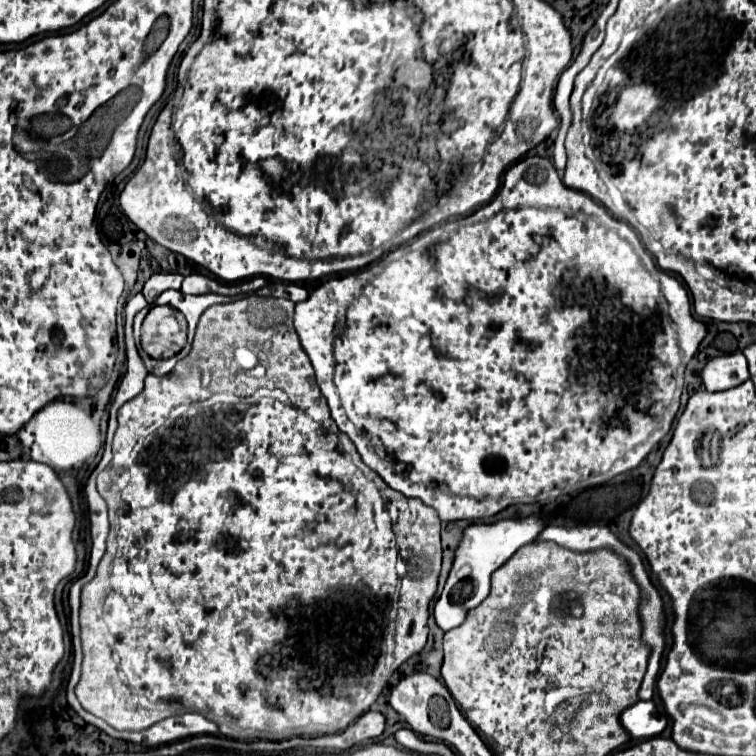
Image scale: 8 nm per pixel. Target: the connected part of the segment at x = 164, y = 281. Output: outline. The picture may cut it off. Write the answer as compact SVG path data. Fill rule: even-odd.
M156 273L156 275L152 275L148 281L146 281L146 285L144 285L144 289L142 289L142 295L146 297L146 301L148 301L148 305L154 305L154 301L156 301L156 297L162 293L162 291L166 291L166 289L180 289L180 285L182 285L182 275L180 273Z

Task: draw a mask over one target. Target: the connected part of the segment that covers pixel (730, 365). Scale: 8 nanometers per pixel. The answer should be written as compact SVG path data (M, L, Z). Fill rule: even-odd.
M742 351L714 357L712 361L708 361L708 365L702 371L704 387L712 393L738 387L746 379L750 379L750 373L748 373L748 363Z

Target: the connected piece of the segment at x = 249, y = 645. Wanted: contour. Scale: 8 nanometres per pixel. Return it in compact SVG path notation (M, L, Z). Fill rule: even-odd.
M255 293L244 295L230 303L212 305L202 315L202 321L198 323L190 355L178 361L176 369L170 375L164 375L164 377L148 375L144 391L118 411L118 429L112 443L114 459L108 465L108 469L98 475L98 493L108 503L110 531L106 555L100 561L98 573L82 589L80 627L82 627L84 663L82 663L82 679L76 687L76 697L80 699L82 707L86 707L92 715L104 719L114 729L142 731L166 717L198 712L216 723L222 735L240 739L240 741L254 741L254 739L279 741L297 736L311 738L338 733L344 731L350 723L354 723L362 713L368 711L372 706L370 697L374 697L376 701L382 689L386 687L390 675L414 653L420 653L426 645L430 599L436 593L440 561L442 561L438 513L434 513L434 509L430 509L428 505L422 505L419 499L394 493L394 489L390 489L390 493L380 495L374 481L366 479L366 475L352 463L352 457L340 451L338 437L328 429L284 429L284 425L302 425L302 421L312 421L312 419L318 421L320 425L330 425L332 421L326 399L320 395L320 389L316 387L310 359L302 349L296 329L292 325L292 317L294 317L294 303L290 299L263 297ZM236 503L238 503L238 547L230 535L230 523L232 523L232 515L236 513ZM406 573L410 573L410 577L414 577L414 573L426 573L426 577L414 577L414 609L410 609L410 613L406 613L406 609L396 609L396 615L400 619L394 615L394 621L396 621L396 629L394 629L394 621L390 623L386 611L392 611L388 608L398 607L402 577L406 577ZM386 653L388 653L388 659L394 661L390 667L386 665Z

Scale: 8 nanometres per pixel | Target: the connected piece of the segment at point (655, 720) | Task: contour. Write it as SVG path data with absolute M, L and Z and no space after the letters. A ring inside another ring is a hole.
M638 701L622 713L620 721L634 739L656 737L668 725L666 713L654 701Z

